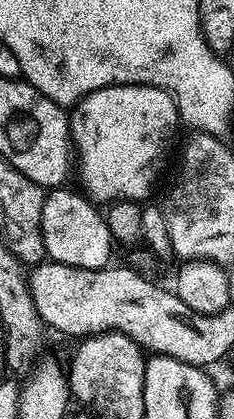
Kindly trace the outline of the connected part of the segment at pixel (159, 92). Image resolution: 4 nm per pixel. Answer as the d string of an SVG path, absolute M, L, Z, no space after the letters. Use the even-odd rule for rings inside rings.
M120 85L96 89L88 93L69 112L72 151L76 156L76 173L82 178L81 190L95 204L113 205L119 201L143 201L150 195L158 174L162 171L162 158L174 143L174 134L180 128L178 105L162 87L148 85Z

